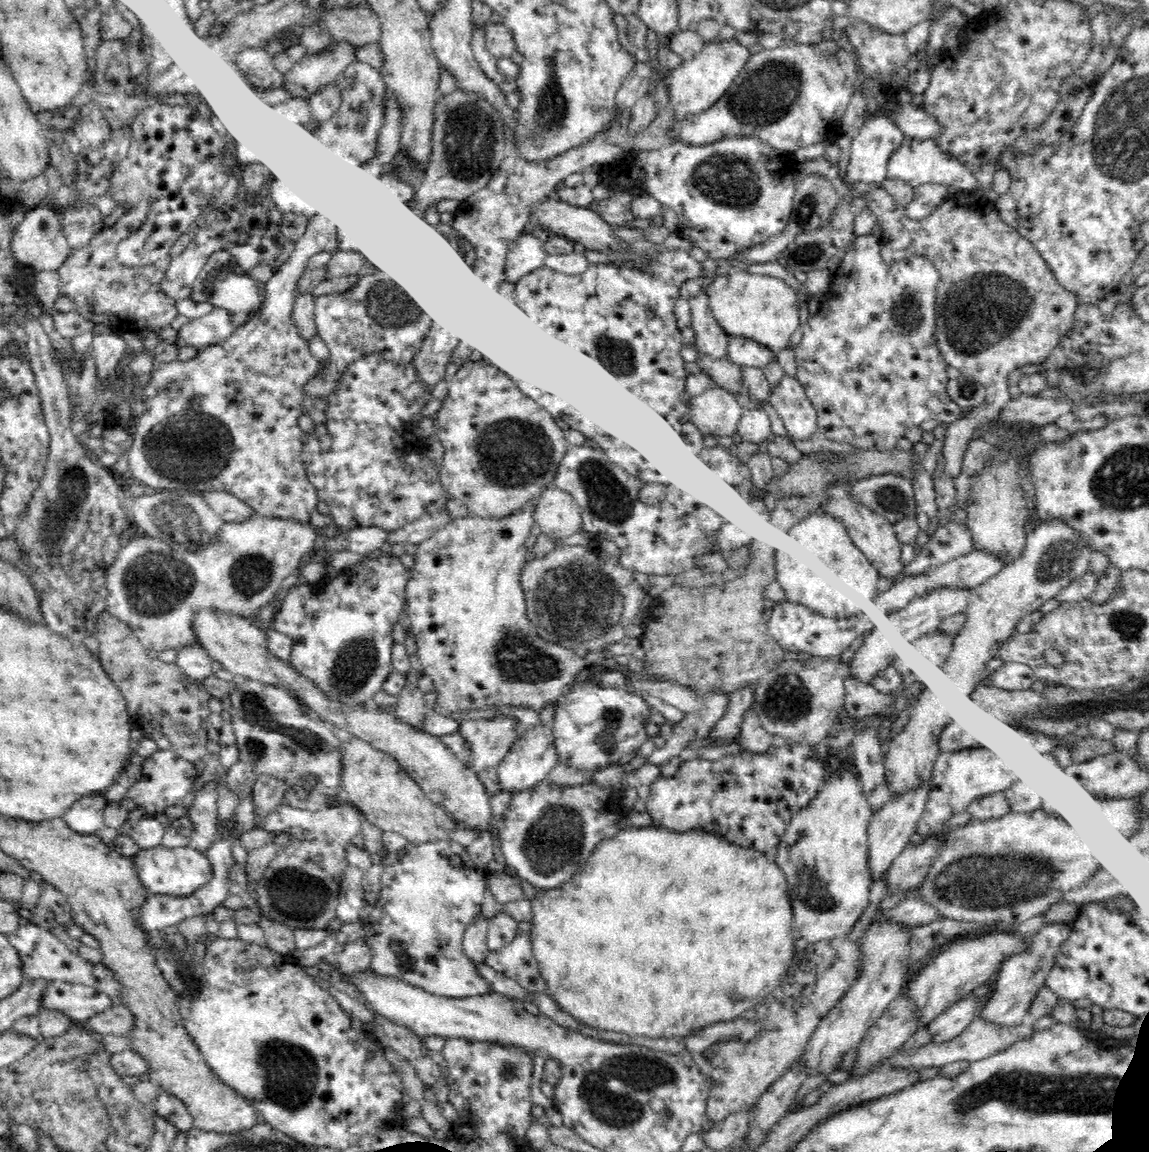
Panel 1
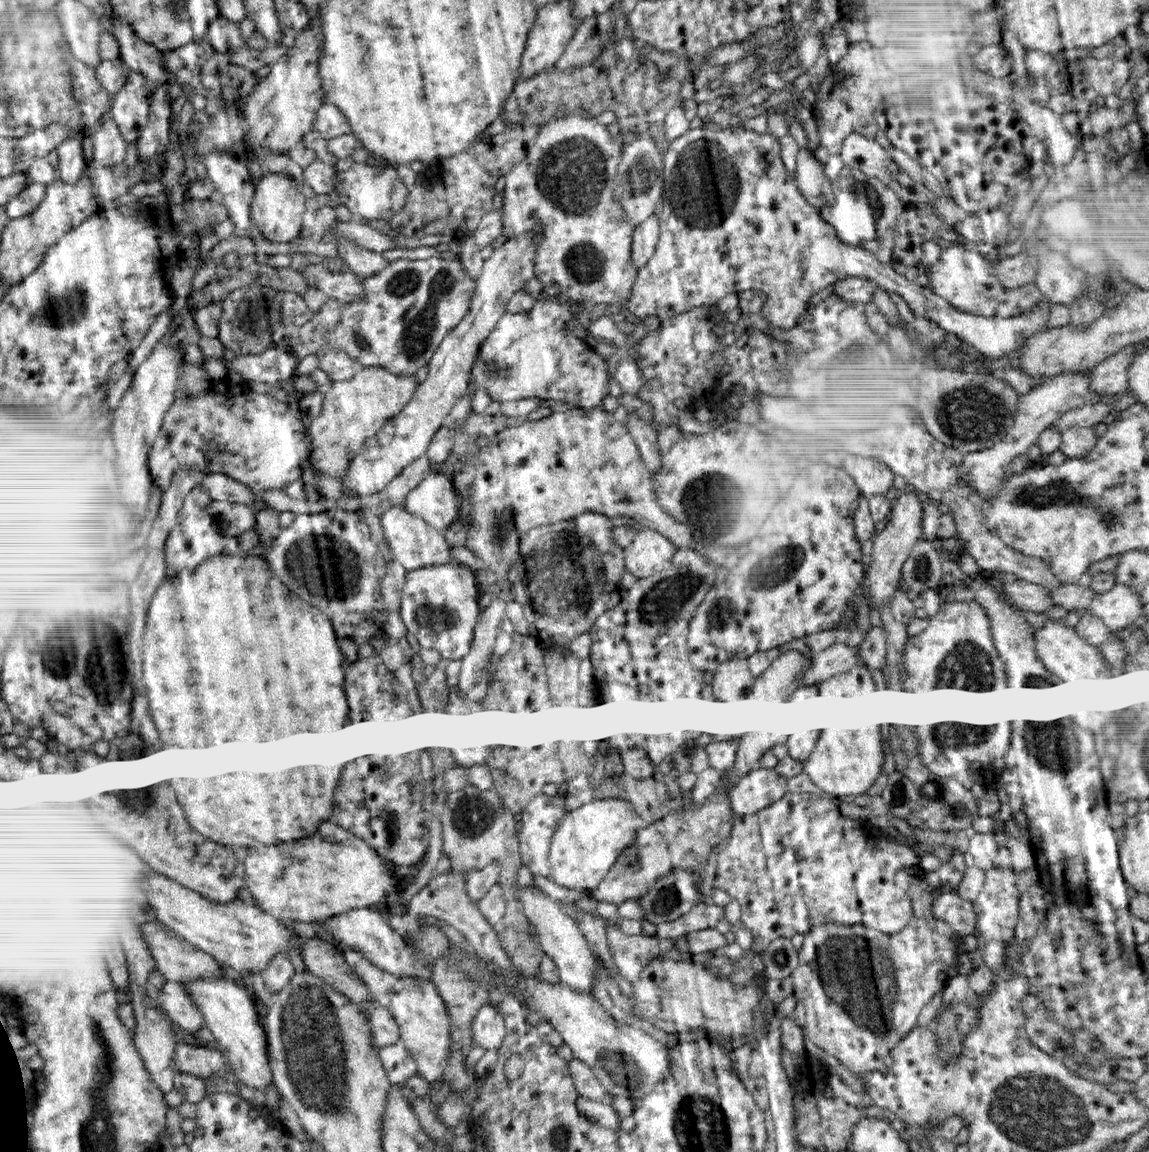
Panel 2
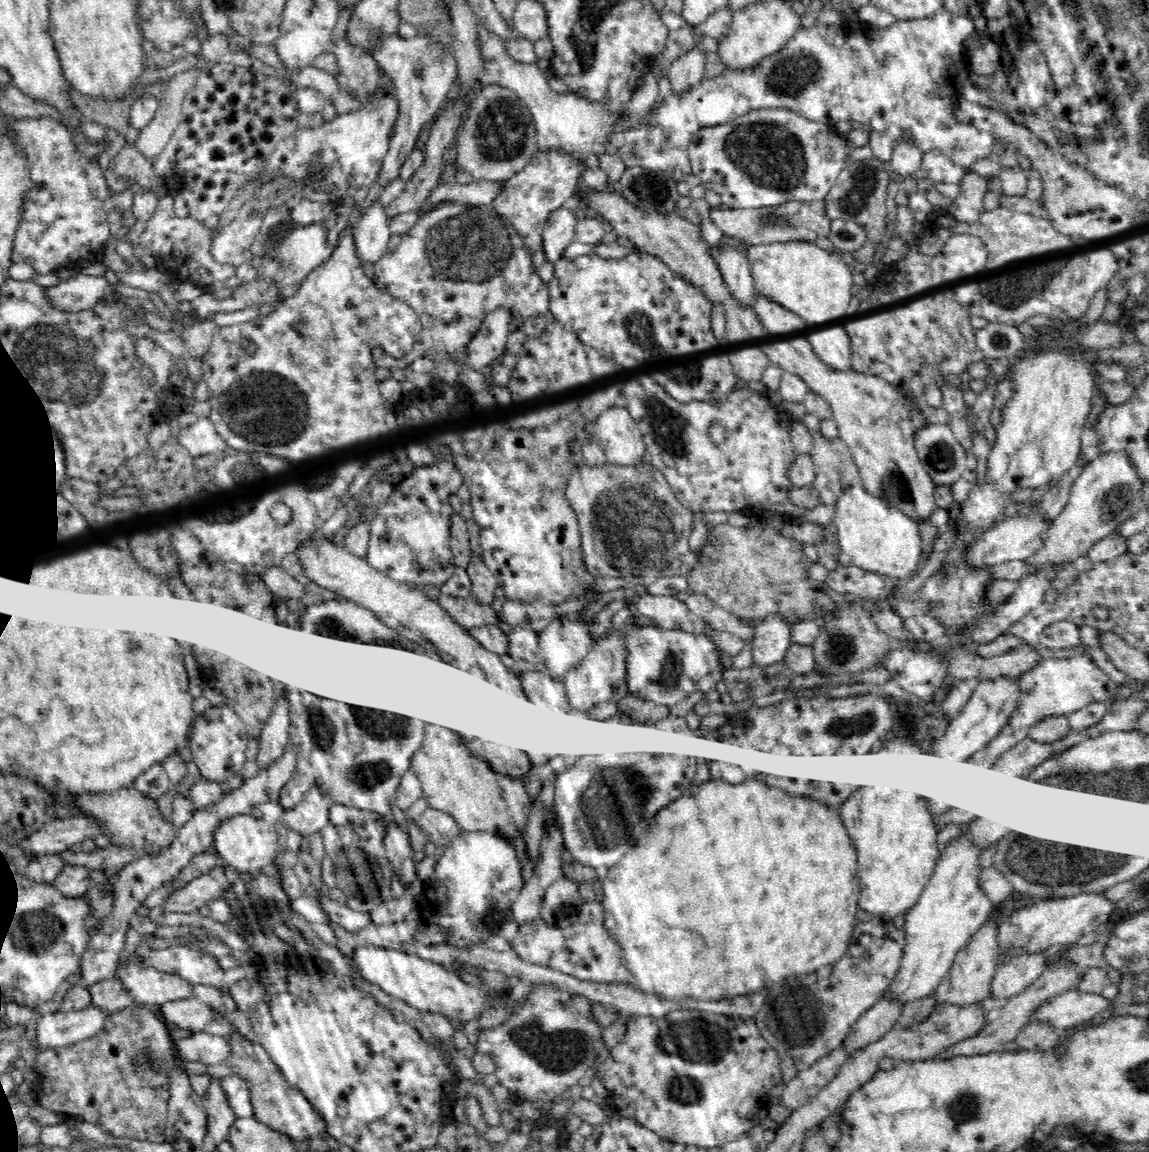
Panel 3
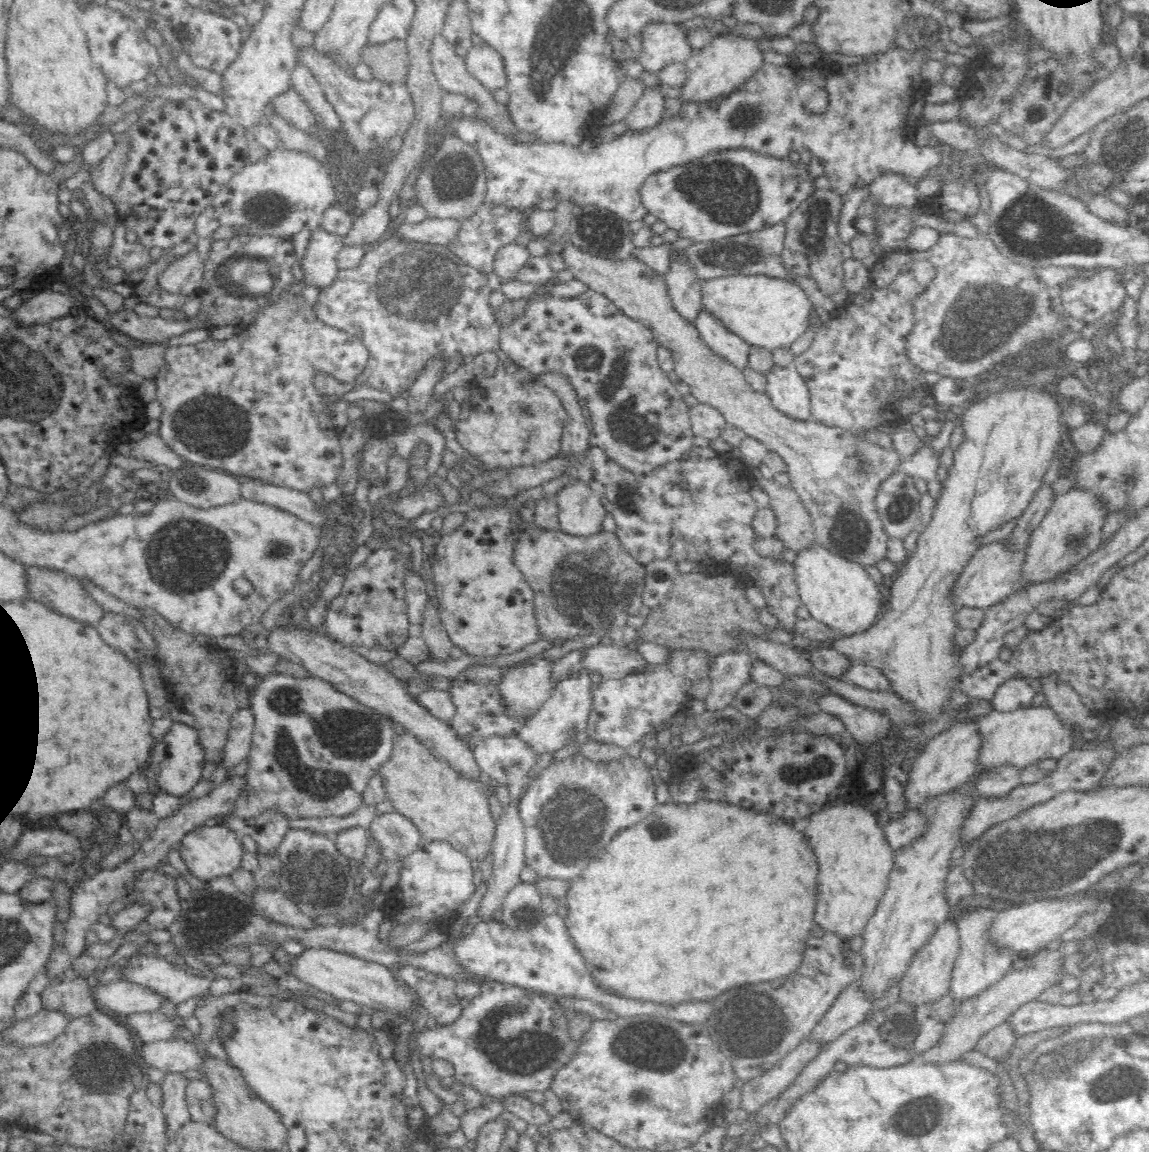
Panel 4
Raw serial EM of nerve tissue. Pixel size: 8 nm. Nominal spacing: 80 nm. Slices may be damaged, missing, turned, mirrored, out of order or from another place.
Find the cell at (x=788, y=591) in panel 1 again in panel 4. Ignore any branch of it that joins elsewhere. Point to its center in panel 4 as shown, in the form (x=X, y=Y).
(x=839, y=593)

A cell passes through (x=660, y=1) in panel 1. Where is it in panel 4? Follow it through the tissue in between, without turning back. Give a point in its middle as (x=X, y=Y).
(x=662, y=43)

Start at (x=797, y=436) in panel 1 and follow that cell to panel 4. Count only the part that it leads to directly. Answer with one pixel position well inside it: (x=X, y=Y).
(x=784, y=386)

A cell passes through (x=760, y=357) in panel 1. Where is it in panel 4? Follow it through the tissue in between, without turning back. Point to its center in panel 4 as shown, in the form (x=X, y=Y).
(x=722, y=342)

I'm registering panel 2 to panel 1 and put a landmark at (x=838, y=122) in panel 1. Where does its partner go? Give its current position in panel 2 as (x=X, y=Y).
(x=1031, y=818)

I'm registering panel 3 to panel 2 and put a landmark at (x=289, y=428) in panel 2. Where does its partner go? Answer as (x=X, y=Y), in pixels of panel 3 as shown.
(x=467, y=846)

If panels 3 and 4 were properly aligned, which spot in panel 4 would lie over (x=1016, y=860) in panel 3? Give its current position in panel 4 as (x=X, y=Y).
(x=974, y=870)

